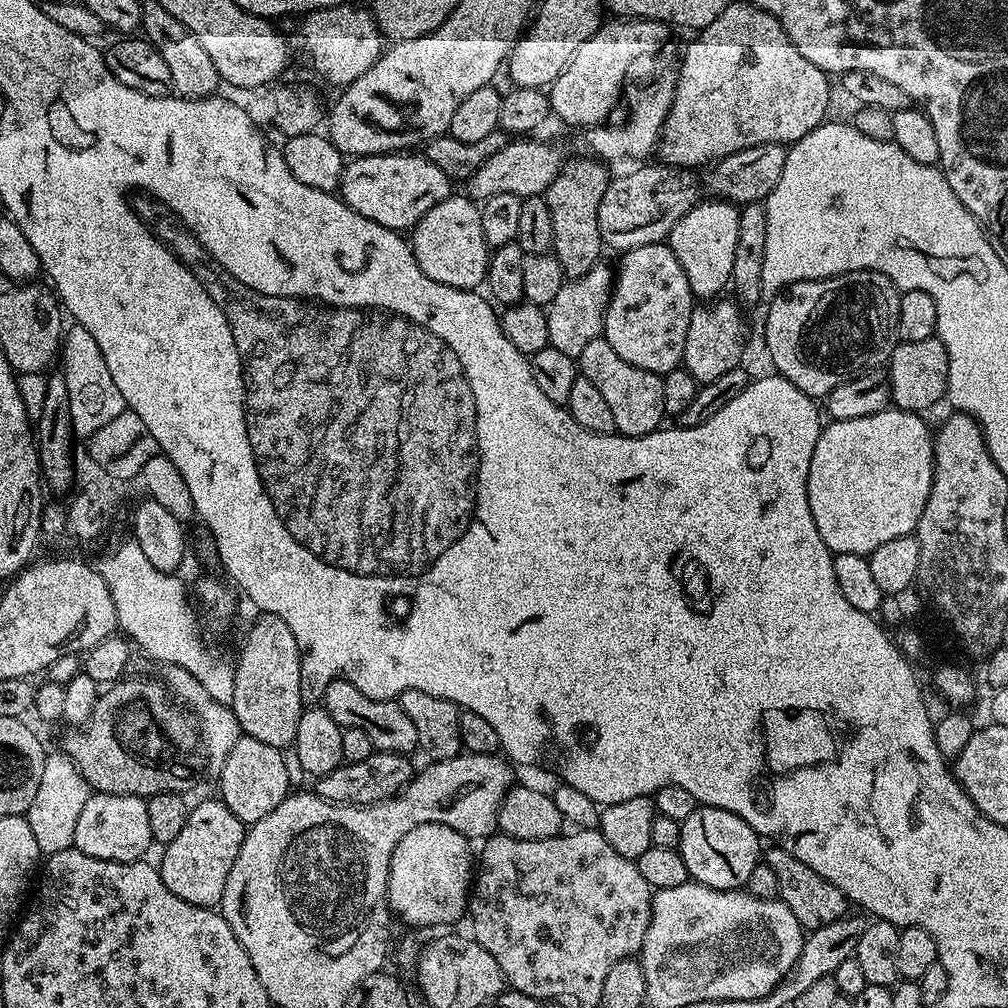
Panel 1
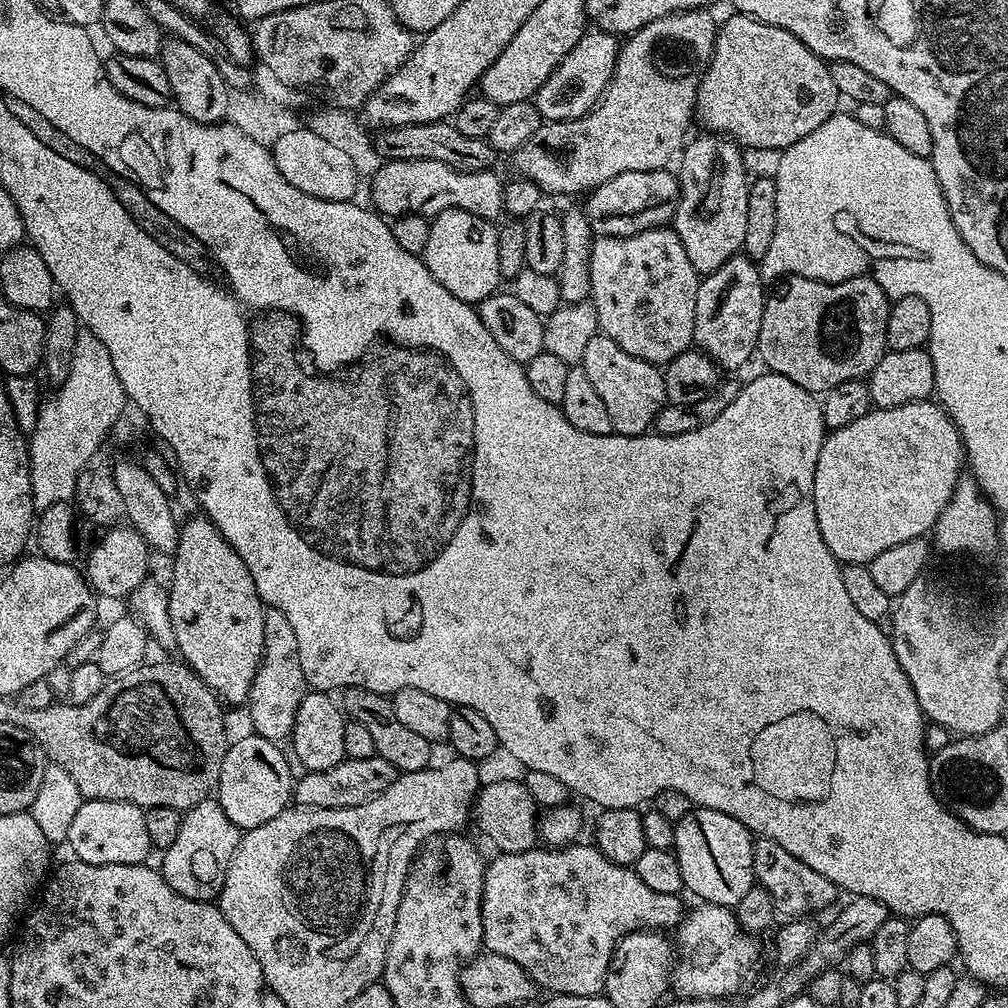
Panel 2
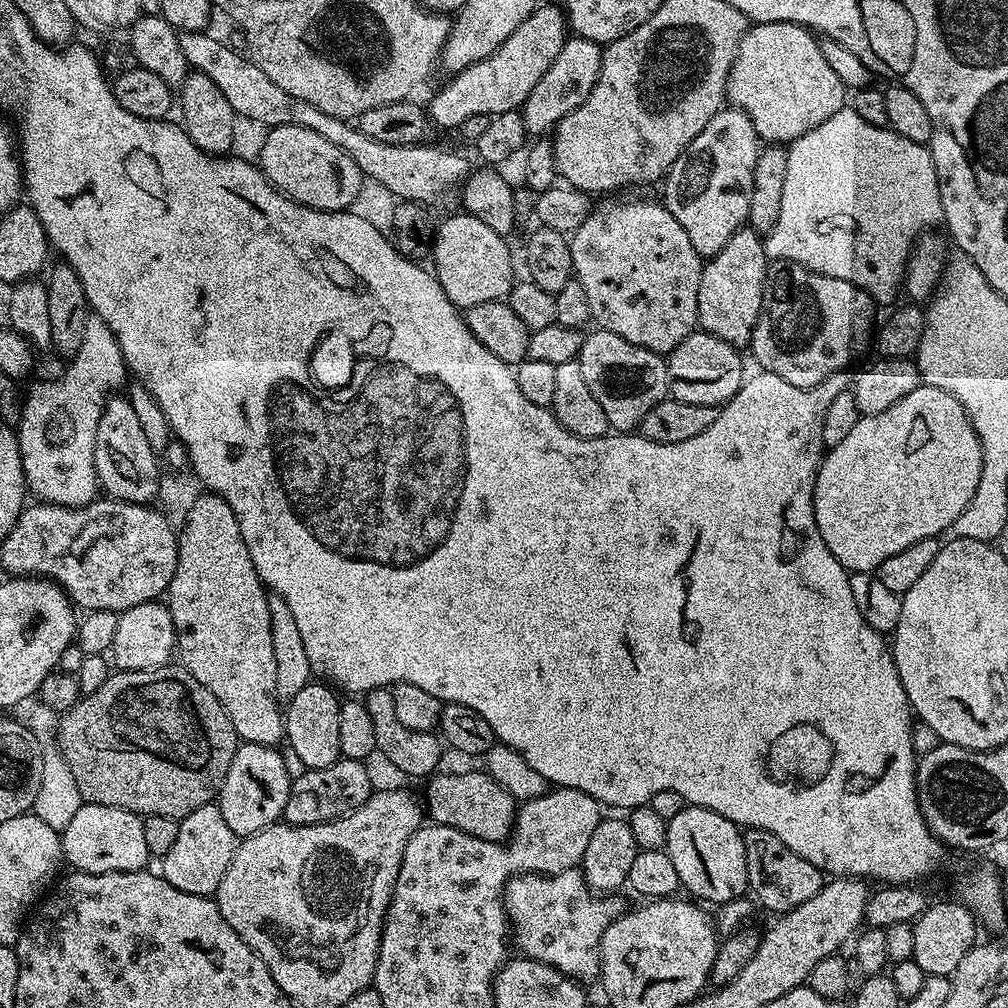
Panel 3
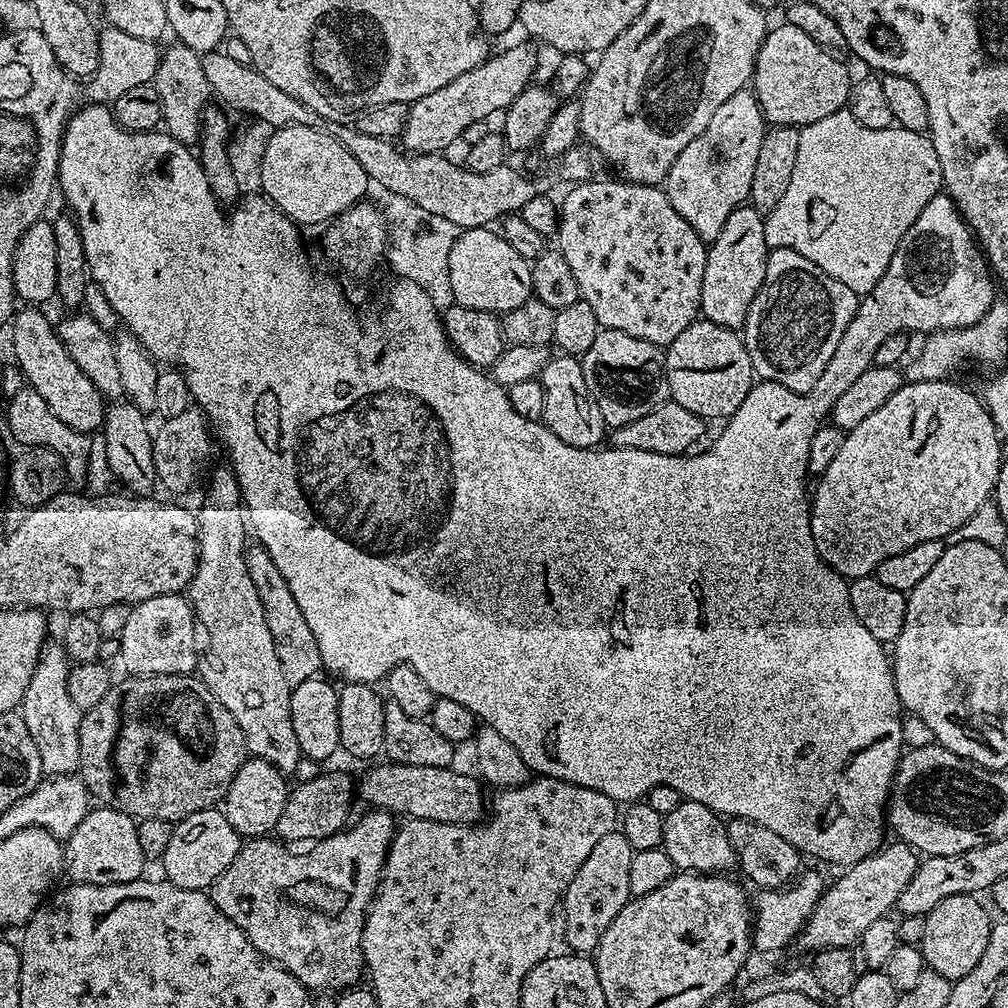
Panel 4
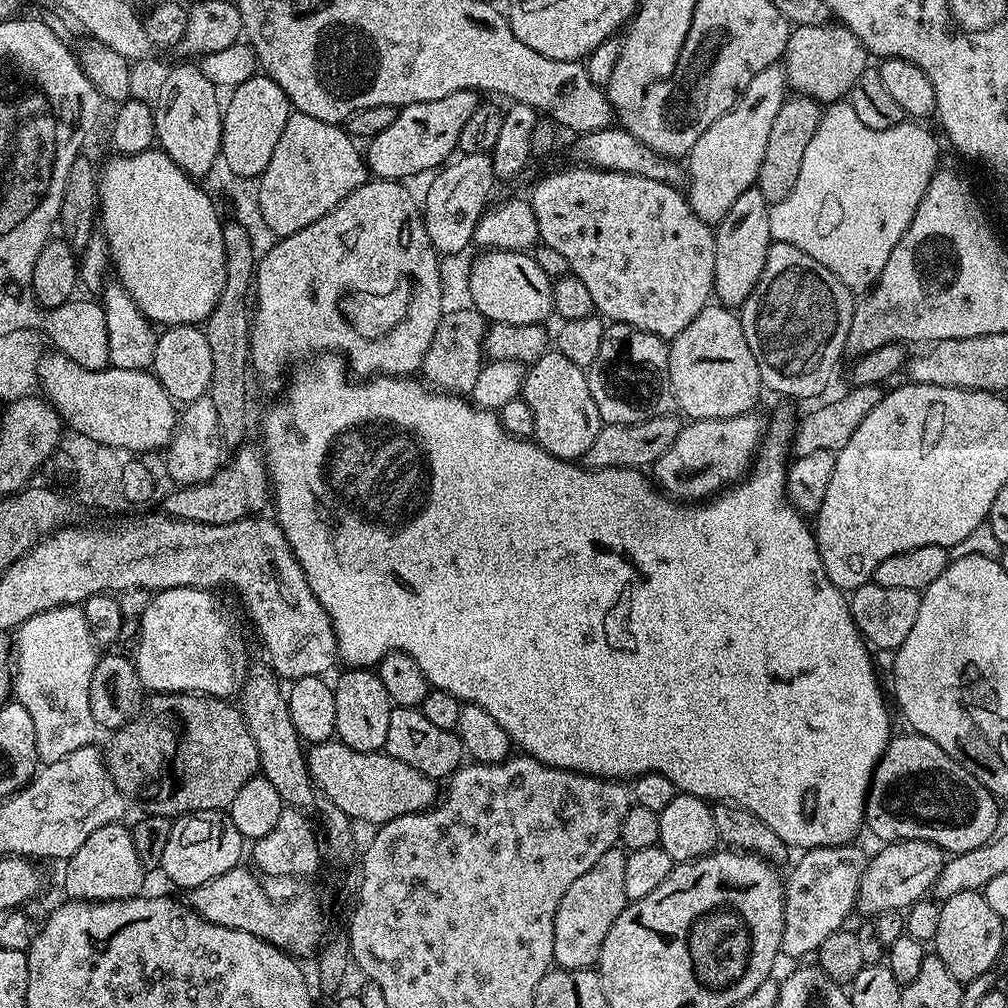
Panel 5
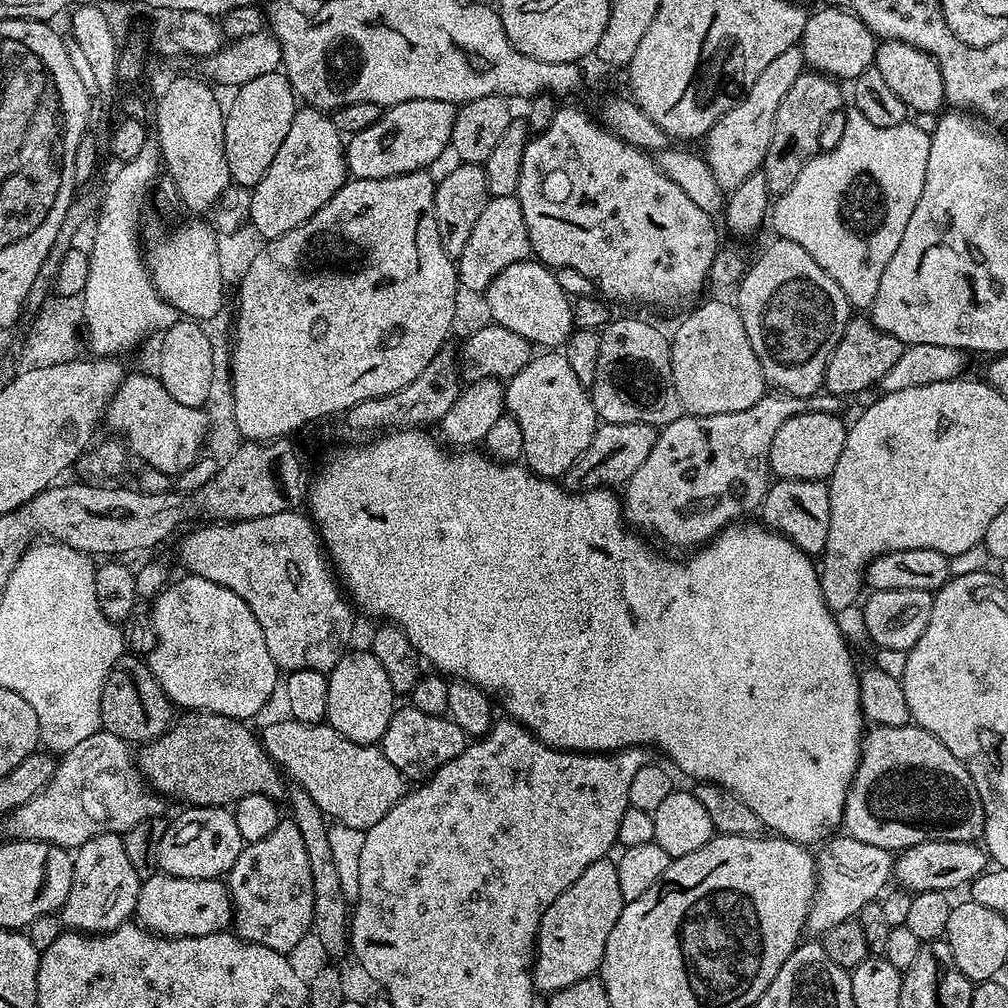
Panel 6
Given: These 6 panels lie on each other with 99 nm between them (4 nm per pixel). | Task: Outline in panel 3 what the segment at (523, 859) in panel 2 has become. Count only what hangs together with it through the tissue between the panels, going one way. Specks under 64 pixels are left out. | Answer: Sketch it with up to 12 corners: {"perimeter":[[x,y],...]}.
{"perimeter":[[579,867],[504,887],[521,957],[577,982],[626,911]]}

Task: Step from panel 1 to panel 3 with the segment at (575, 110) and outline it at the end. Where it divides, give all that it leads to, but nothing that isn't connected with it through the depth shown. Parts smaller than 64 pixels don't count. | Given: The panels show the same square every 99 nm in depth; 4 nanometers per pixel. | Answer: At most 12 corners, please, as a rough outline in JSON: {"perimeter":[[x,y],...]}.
{"perimeter":[[569,35],[554,66],[530,90],[529,137],[551,133],[586,102],[601,45]]}

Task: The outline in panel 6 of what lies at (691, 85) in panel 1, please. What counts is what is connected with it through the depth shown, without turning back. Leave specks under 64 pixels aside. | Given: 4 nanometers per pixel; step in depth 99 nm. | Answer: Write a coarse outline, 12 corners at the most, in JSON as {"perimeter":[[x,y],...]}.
{"perimeter":[[847,8],[809,15],[799,48],[811,71],[851,82],[878,37]]}

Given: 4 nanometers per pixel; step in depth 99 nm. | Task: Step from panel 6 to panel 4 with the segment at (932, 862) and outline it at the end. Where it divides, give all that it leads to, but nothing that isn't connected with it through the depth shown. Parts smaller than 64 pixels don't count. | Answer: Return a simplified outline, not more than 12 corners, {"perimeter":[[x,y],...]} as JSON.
{"perimeter":[[888,842],[825,887],[798,935],[852,948],[896,908],[918,853]]}

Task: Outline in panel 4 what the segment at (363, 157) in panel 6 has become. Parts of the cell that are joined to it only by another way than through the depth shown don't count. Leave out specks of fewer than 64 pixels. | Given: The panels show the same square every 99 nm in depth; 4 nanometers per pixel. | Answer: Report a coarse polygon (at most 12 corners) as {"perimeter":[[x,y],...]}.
{"perimeter":[[520,48],[412,101],[402,144],[443,153],[529,87]]}

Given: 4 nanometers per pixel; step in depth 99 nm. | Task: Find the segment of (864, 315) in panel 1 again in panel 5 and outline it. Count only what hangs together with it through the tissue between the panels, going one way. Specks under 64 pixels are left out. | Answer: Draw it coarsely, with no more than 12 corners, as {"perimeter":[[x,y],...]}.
{"perimeter":[[773,243],[738,309],[763,387],[822,395],[853,293]]}

